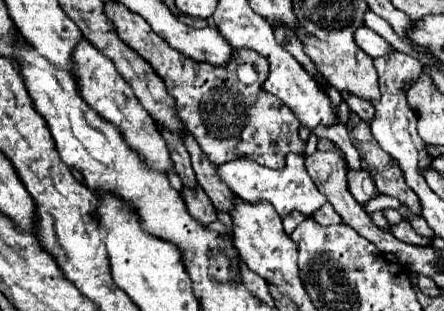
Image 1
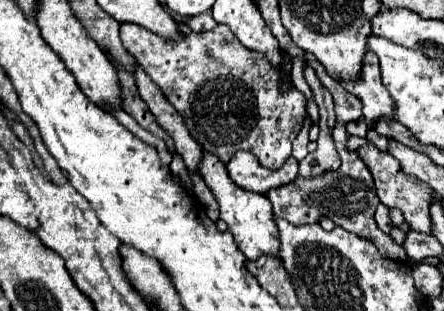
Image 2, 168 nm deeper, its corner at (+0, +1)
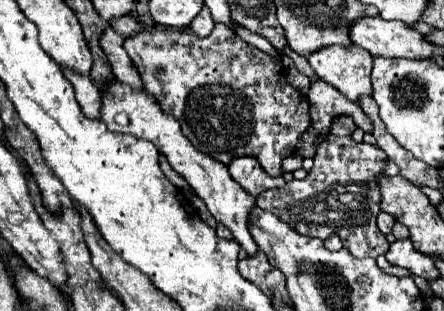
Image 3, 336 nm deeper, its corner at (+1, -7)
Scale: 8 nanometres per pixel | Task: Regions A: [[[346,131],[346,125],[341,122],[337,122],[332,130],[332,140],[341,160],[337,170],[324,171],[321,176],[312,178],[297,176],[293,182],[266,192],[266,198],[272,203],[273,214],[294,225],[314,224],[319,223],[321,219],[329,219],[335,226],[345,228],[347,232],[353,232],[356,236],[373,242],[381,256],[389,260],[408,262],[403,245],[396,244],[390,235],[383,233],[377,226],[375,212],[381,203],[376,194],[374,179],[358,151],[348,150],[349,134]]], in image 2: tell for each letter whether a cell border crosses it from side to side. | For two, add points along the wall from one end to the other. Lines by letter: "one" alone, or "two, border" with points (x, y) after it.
A: one

